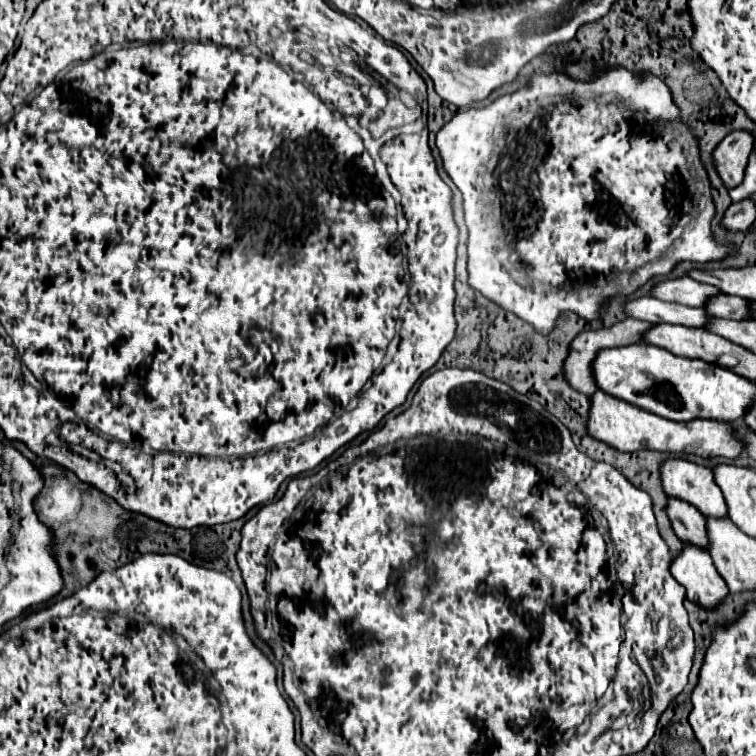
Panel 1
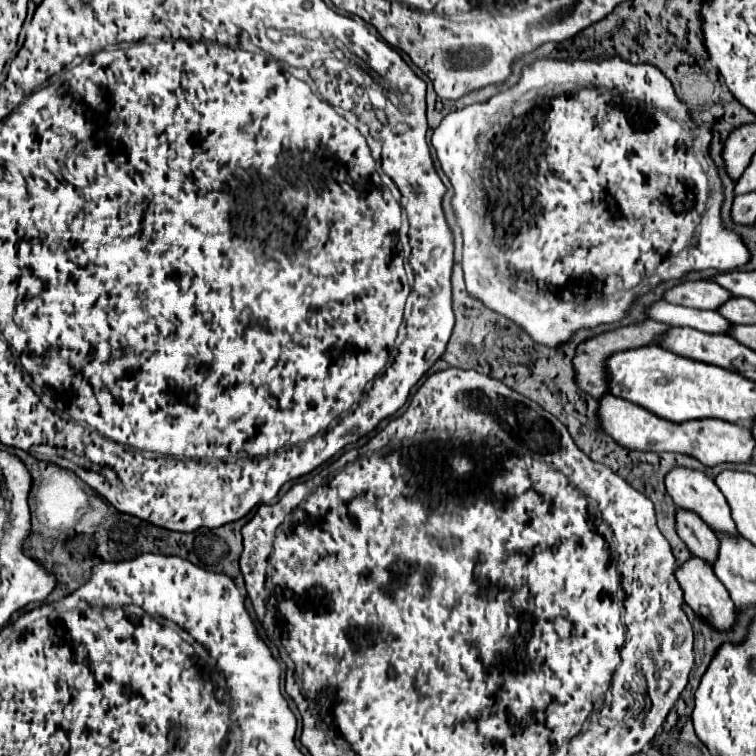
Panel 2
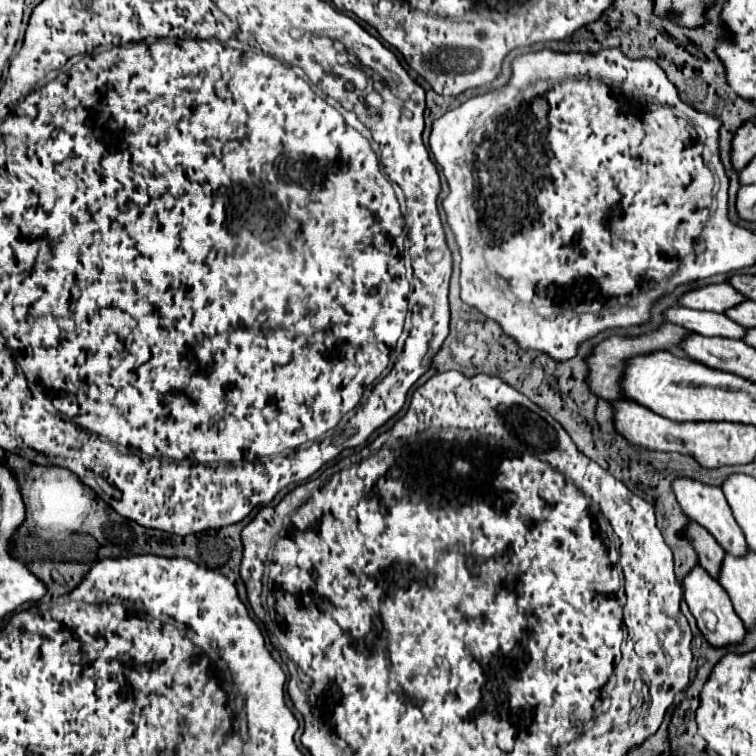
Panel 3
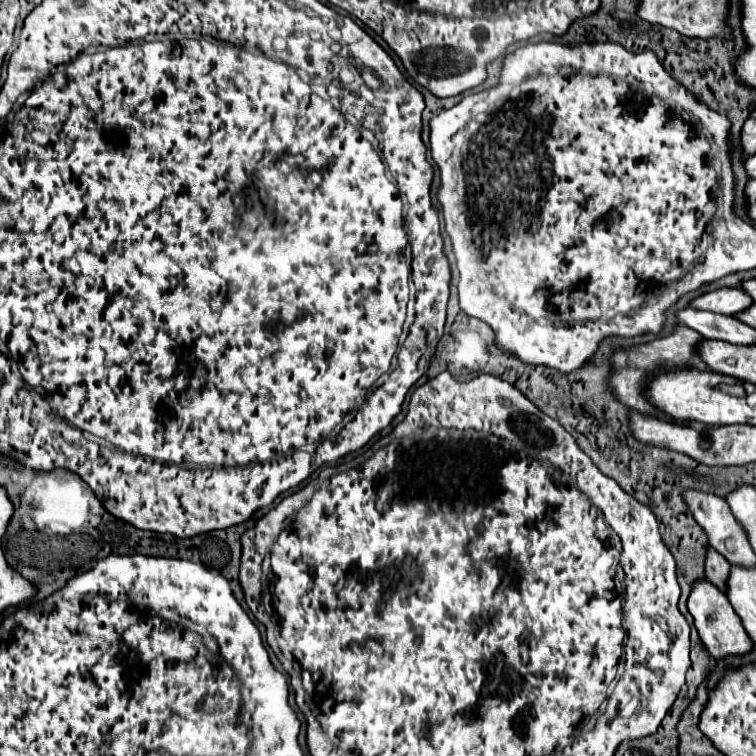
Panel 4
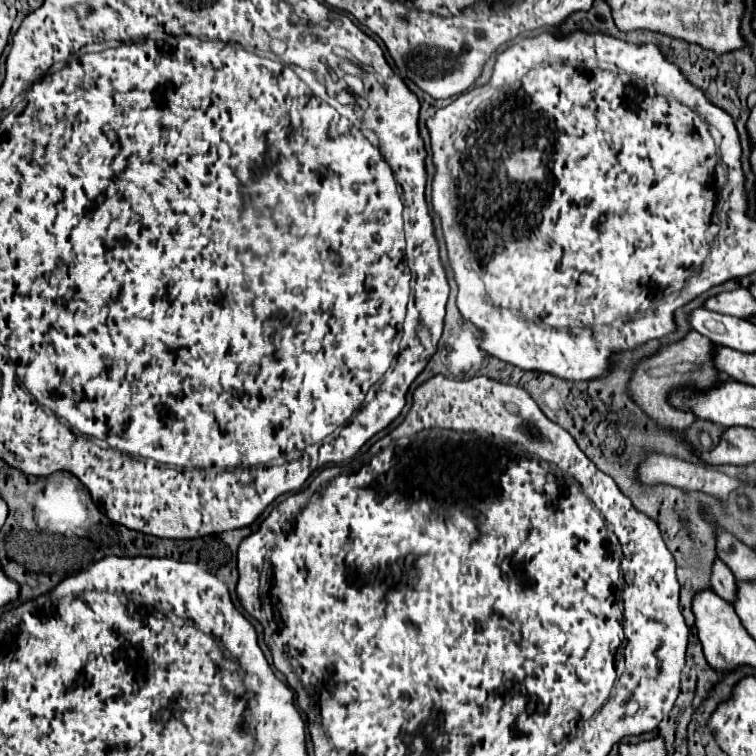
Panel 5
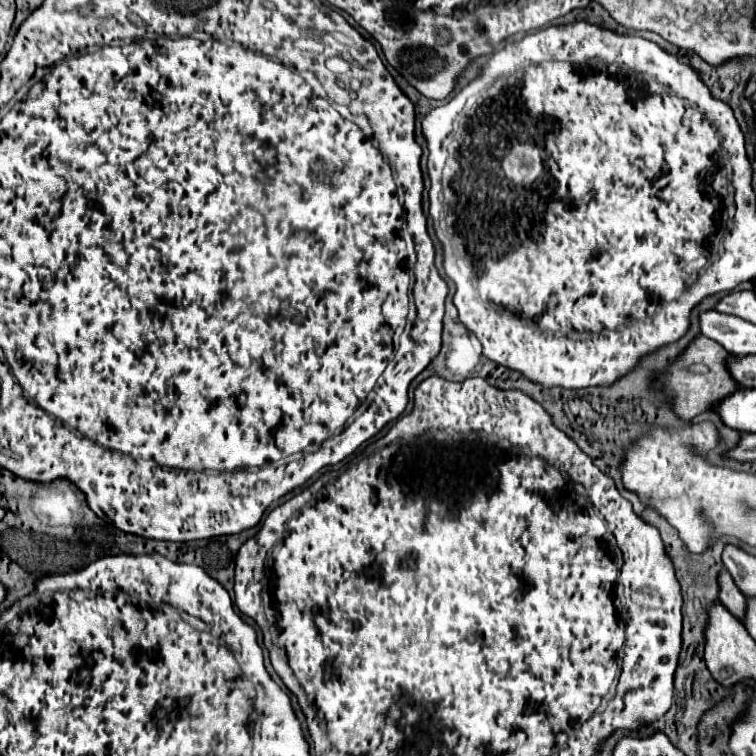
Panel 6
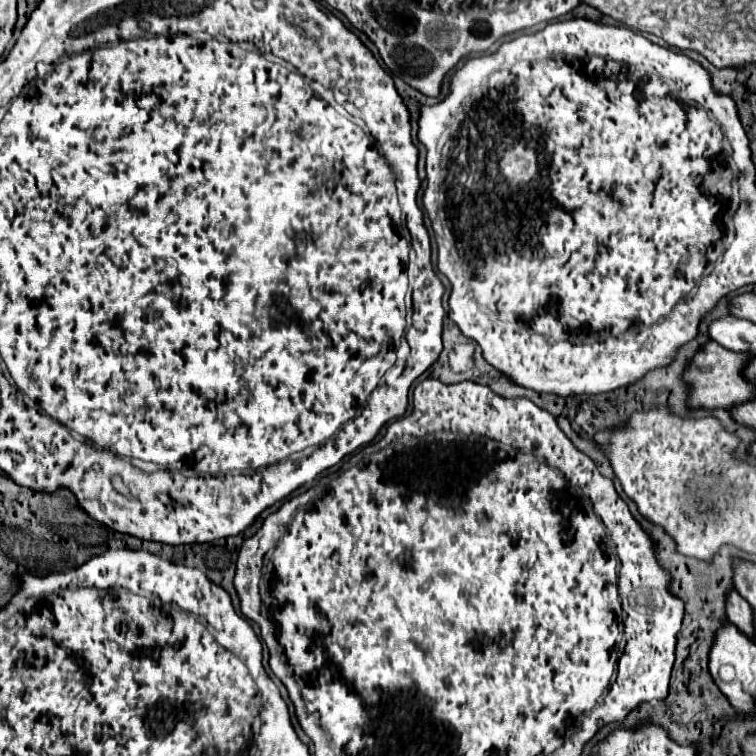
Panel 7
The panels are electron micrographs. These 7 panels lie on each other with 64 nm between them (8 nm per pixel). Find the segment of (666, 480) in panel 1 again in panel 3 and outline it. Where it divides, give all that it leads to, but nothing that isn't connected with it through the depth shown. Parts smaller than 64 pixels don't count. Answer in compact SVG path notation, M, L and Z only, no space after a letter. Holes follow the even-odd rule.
M678 478L678 480L674 480L672 488L674 488L674 494L676 494L682 510L686 512L686 516L690 516L702 528L706 528L716 538L716 542L722 546L724 552L728 552L732 556L748 554L748 544L744 540L744 532L736 524L736 520L732 516L732 510L730 510L728 502L724 498L724 492L720 488L708 486L708 484L702 484L698 480L690 480L690 478Z

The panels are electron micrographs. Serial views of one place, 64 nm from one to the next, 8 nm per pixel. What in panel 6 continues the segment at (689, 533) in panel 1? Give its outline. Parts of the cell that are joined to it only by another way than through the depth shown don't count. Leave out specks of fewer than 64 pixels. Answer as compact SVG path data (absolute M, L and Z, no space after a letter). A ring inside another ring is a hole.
M728 570L720 572L720 602L724 604L724 608L728 608L728 612L738 618L740 622L744 622L744 608L746 608L746 598L744 594L736 588L732 576L728 574Z

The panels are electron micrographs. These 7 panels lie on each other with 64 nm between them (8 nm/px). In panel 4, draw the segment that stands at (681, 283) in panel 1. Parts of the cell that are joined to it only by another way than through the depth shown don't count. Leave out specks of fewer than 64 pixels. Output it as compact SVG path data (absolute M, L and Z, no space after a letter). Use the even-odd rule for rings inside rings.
M720 288L698 296L690 306L698 310L712 310L718 314L738 314L752 306L752 298L742 288Z

